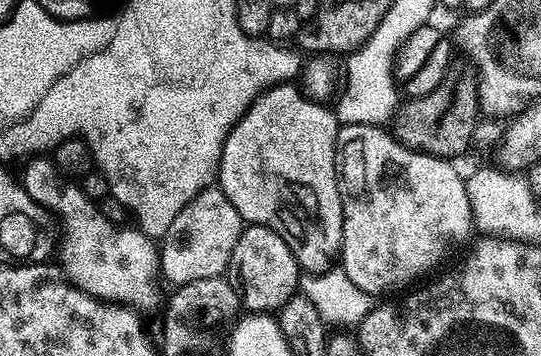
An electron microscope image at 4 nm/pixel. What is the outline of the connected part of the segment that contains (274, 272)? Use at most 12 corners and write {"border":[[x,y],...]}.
{"border":[[248,224],[226,279],[252,314],[272,314],[302,269],[274,230]]}

